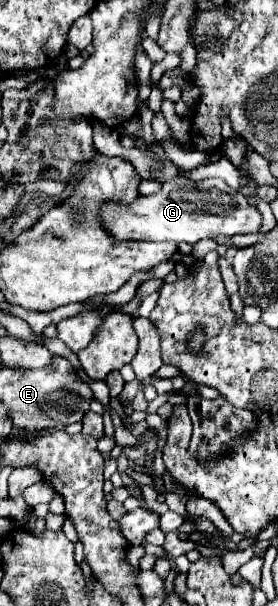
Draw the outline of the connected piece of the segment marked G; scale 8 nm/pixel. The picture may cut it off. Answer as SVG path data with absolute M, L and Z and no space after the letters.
M176 175L174 179L166 181L164 187L150 197L138 197L134 203L118 205L108 203L100 207L104 227L116 239L138 239L138 241L186 241L190 245L198 243L200 239L214 239L224 235L246 235L258 233L262 227L260 211L248 203L248 197L240 191L222 193L216 189L200 191L196 189L194 181Z

